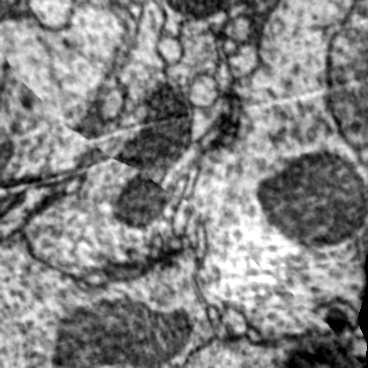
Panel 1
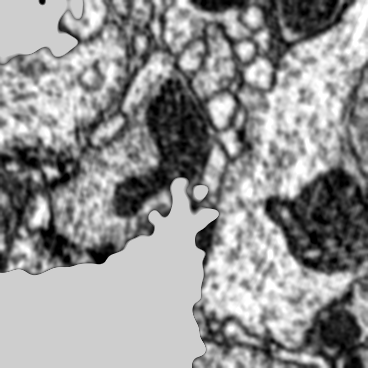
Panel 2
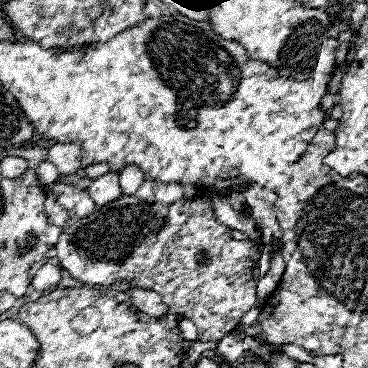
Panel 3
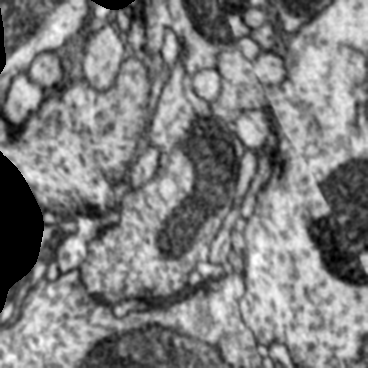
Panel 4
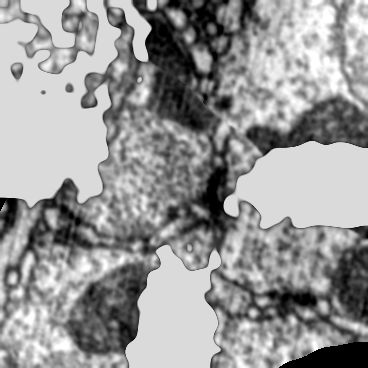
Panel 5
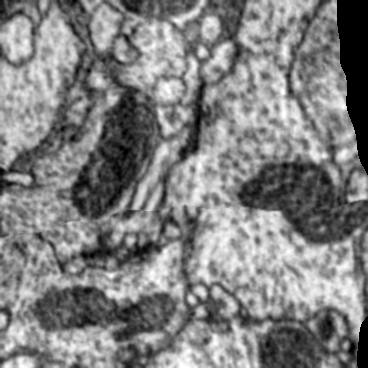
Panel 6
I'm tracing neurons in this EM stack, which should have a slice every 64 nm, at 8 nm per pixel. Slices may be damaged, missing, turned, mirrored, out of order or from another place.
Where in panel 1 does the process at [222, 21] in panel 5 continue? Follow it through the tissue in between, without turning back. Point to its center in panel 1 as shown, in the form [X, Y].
[242, 64]

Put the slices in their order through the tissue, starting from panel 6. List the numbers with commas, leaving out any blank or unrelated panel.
6, 1, 4, 2, 3, 5

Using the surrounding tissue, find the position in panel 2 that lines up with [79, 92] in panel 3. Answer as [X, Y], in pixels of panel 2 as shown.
[310, 98]

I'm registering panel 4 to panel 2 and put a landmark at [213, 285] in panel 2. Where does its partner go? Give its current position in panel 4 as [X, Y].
[256, 314]

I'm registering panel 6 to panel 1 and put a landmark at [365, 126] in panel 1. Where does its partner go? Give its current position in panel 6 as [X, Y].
[339, 131]

